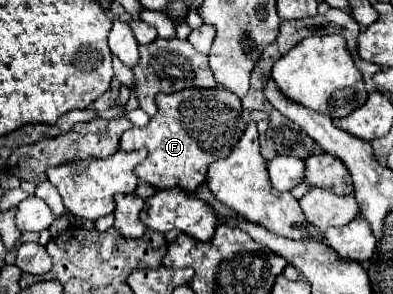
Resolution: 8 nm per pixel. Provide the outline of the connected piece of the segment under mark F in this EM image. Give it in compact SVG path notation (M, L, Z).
M225 86L215 88L185 88L173 94L157 94L155 104L159 112L143 128L129 128L121 134L121 150L147 148L147 158L135 168L135 174L155 186L181 186L195 192L203 184L207 166L219 158L227 158L233 146L241 140L247 124L241 118L239 98Z

